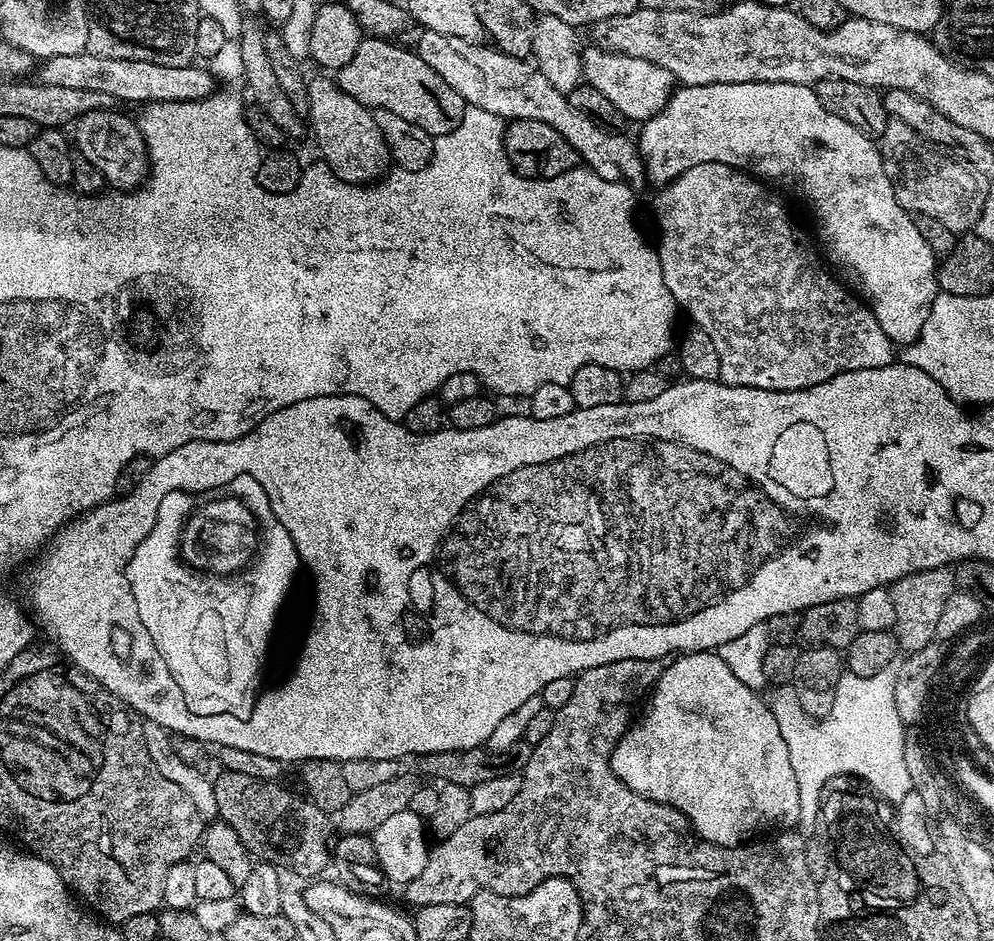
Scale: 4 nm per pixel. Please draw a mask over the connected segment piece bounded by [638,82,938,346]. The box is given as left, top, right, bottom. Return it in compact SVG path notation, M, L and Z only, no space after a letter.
M786 82L710 86L685 84L677 87L664 109L643 121L641 128L644 129L638 135L640 157L644 159L647 179L651 183L653 180L656 186L669 184L690 170L690 166L725 164L761 181L797 188L820 223L818 244L827 263L833 269L841 268L860 287L859 295L871 302L874 318L878 318L878 326L886 330L886 338L890 338L893 345L903 346L913 344L918 334L922 334L922 326L926 326L926 318L938 291L938 257L930 250L930 246L926 246L926 238L922 238L913 213L898 202L873 137L859 132L850 126L850 122L826 110L826 106L818 102L815 87Z

